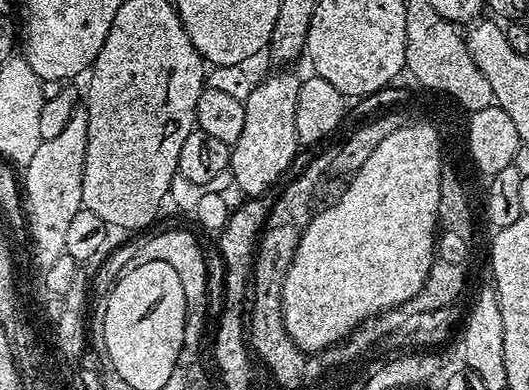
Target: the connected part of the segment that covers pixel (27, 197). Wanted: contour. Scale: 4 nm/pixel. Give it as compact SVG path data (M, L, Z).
M76 106L69 125L65 125L57 137L44 139L43 144L33 153L33 161L25 165L27 171L21 175L21 199L25 204L25 227L31 230L31 247L40 268L53 265L57 257L65 253L65 232L69 221L84 210L81 197L83 184L83 154L87 144L87 108Z

